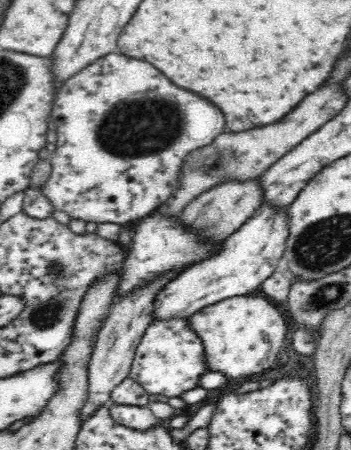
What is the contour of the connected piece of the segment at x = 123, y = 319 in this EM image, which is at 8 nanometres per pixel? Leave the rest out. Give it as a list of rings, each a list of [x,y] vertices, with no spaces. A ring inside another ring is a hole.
[[[177,272],[167,274],[159,278],[156,282],[151,282],[148,286],[121,298],[115,302],[105,318],[103,326],[96,335],[93,351],[89,357],[87,365],[87,399],[83,407],[79,409],[79,420],[86,422],[102,405],[110,403],[111,392],[124,379],[128,378],[135,350],[140,339],[145,335],[151,322],[151,311],[153,311],[153,297],[155,293],[172,280]]]

